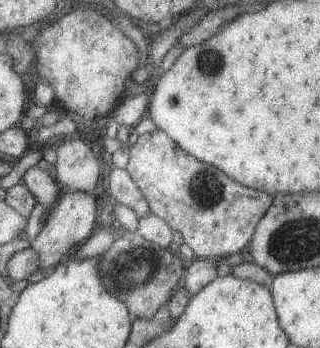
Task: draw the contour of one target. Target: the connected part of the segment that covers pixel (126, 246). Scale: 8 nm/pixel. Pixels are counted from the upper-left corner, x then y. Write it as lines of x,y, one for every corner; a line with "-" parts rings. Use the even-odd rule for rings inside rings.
122,230
116,234
116,239
109,250
103,252
98,258
100,279
103,286
120,301
123,301
131,314
139,319
150,319
155,316
156,310
167,305
172,297
171,292
177,282
186,275
186,261
179,254
172,254
169,249
149,242
137,232

